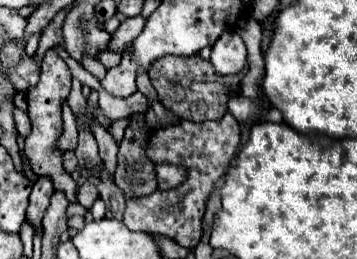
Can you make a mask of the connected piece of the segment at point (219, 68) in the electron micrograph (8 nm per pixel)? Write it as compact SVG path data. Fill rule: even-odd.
M225 32L223 36L219 36L219 40L213 44L211 64L221 76L237 74L245 68L247 50L237 32Z

